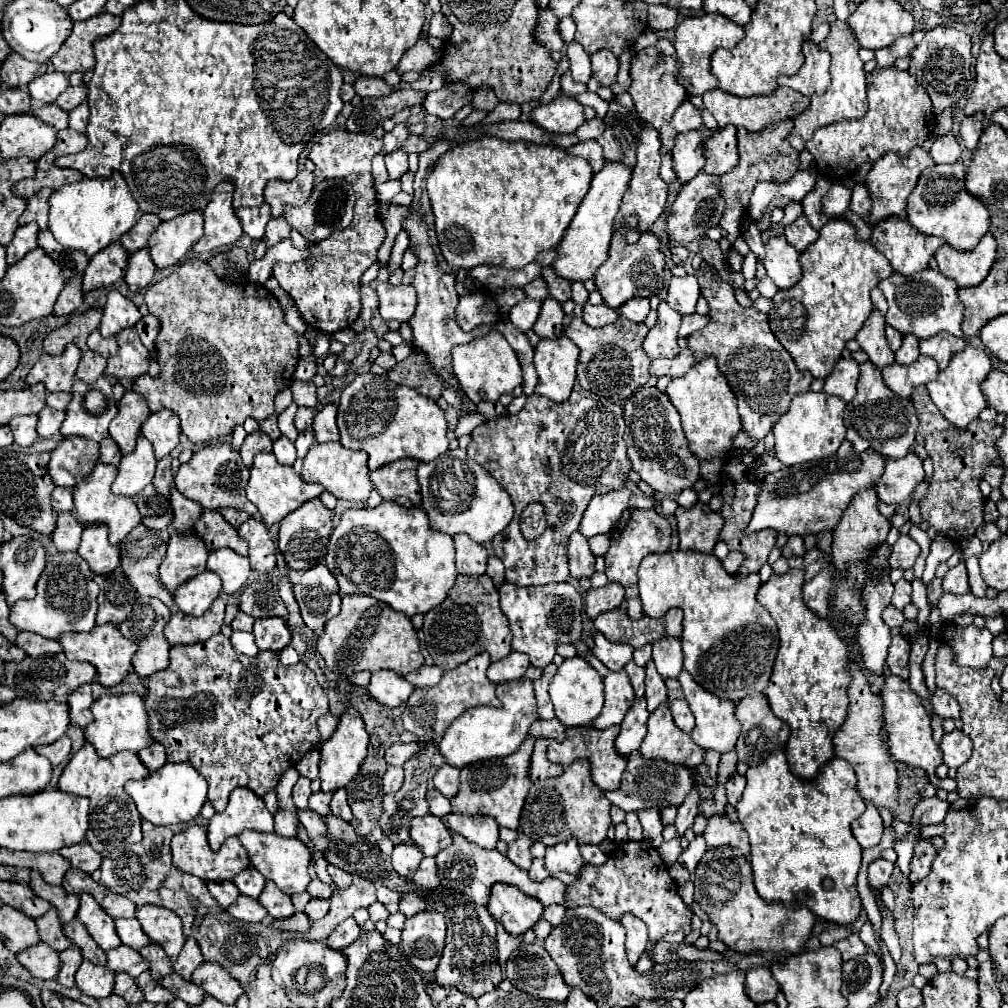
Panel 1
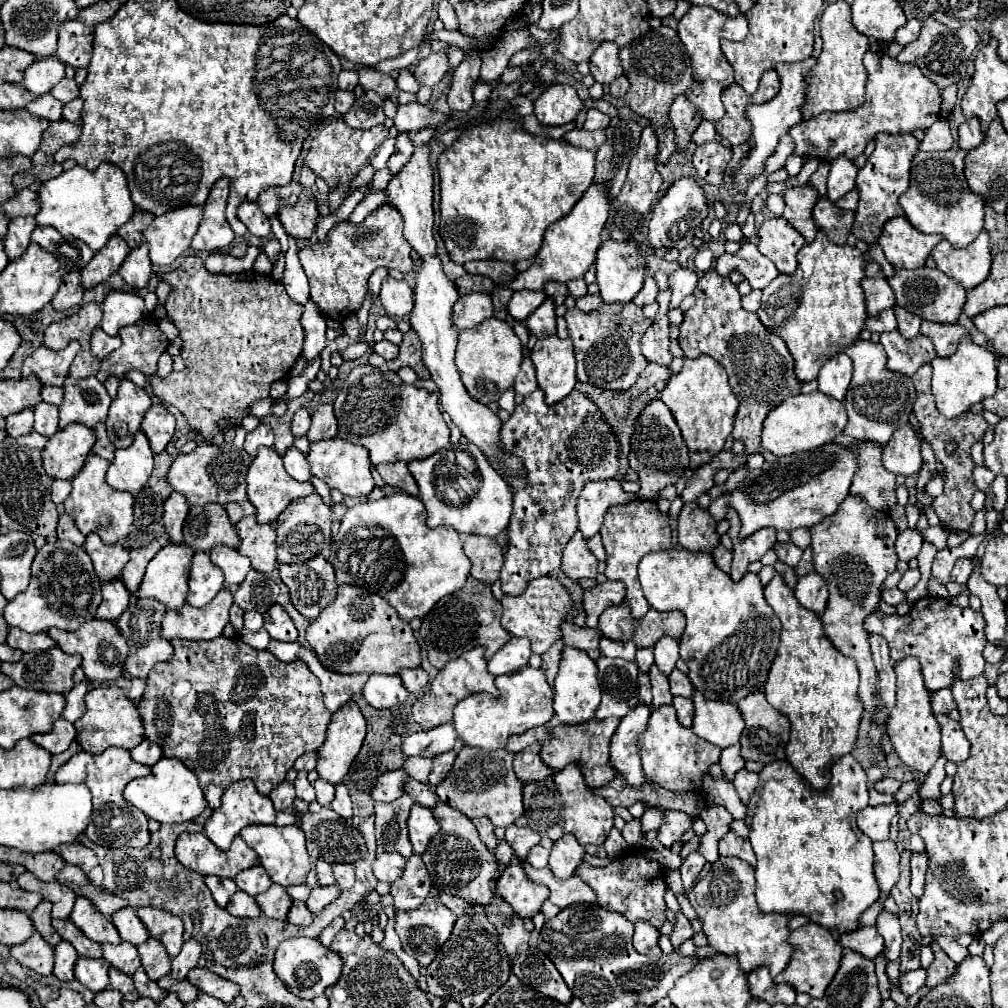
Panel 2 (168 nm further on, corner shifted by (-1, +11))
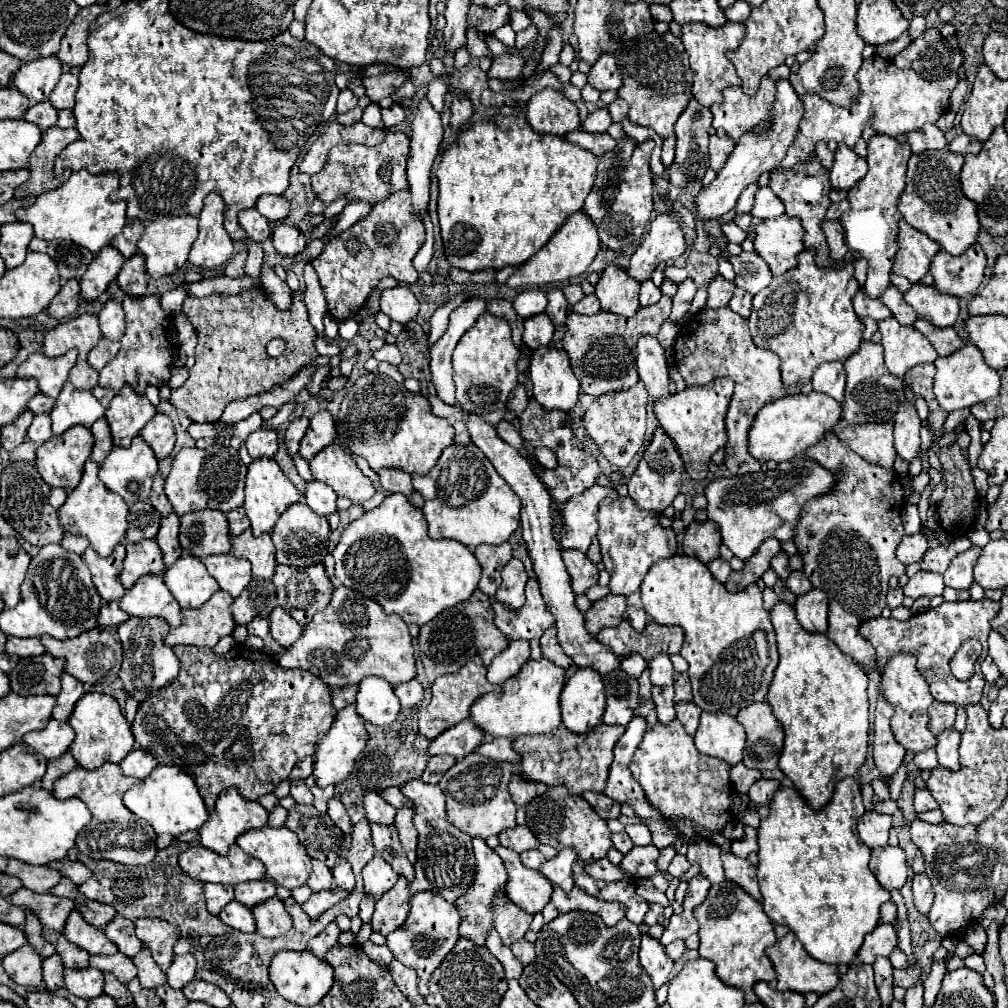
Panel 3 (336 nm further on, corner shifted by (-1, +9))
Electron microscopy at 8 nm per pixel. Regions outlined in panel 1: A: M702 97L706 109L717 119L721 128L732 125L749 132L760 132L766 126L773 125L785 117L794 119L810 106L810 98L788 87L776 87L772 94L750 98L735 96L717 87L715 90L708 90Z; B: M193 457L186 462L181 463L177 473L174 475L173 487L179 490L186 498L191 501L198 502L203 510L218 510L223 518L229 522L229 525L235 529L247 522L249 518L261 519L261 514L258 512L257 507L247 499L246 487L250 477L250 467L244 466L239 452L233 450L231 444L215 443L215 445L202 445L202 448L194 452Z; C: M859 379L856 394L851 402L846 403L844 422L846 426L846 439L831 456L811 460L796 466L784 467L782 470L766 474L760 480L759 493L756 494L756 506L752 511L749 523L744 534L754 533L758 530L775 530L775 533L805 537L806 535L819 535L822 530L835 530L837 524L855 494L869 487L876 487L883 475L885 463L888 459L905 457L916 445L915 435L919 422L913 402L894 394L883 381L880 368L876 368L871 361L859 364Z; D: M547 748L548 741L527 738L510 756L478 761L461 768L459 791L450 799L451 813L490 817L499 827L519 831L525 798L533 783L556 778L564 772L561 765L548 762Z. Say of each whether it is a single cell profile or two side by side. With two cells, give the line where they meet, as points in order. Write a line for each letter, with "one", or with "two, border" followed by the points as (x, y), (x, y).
A: one
B: two, border (218, 510), (222, 507), (234, 507), (242, 509), (252, 516)
C: two, border (846, 438), (853, 449), (857, 451), (870, 449), (883, 456), (886, 460)
D: two, border (534, 741), (527, 766), (527, 776), (532, 783)

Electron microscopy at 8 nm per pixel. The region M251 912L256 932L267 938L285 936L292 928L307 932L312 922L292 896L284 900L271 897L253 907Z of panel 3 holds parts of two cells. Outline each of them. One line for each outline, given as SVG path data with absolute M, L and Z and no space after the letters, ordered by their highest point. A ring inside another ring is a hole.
M276 896L256 905L251 912L256 923L256 932L262 937L285 936L293 928L291 915L286 911L283 900Z
M287 897L283 900L286 911L293 919L293 928L301 932L307 932L311 926L311 919L304 913L302 907L294 901L293 897Z

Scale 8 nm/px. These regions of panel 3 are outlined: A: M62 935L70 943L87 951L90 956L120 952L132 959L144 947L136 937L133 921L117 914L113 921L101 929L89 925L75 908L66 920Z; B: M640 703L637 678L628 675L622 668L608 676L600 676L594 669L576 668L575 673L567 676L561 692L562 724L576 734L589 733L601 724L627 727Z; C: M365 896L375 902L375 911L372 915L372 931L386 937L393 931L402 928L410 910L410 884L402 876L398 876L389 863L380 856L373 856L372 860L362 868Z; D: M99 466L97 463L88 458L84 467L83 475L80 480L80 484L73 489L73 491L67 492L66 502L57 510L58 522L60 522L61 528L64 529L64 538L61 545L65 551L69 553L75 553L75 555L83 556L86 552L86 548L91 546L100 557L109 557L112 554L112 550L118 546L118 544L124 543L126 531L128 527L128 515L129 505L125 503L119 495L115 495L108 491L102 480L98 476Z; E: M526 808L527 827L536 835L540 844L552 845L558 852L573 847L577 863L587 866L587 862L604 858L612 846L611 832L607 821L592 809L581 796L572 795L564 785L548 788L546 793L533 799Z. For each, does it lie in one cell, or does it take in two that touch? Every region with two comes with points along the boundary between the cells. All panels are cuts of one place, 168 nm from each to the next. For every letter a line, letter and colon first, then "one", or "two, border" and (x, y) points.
A: two, border (102, 929), (102, 932), (118, 951)
B: two, border (603, 676), (602, 681), (606, 699), (601, 717), (602, 723)
C: two, border (399, 876), (391, 887), (375, 902)
D: two, border (65, 532), (83, 535), (90, 545)
E: one

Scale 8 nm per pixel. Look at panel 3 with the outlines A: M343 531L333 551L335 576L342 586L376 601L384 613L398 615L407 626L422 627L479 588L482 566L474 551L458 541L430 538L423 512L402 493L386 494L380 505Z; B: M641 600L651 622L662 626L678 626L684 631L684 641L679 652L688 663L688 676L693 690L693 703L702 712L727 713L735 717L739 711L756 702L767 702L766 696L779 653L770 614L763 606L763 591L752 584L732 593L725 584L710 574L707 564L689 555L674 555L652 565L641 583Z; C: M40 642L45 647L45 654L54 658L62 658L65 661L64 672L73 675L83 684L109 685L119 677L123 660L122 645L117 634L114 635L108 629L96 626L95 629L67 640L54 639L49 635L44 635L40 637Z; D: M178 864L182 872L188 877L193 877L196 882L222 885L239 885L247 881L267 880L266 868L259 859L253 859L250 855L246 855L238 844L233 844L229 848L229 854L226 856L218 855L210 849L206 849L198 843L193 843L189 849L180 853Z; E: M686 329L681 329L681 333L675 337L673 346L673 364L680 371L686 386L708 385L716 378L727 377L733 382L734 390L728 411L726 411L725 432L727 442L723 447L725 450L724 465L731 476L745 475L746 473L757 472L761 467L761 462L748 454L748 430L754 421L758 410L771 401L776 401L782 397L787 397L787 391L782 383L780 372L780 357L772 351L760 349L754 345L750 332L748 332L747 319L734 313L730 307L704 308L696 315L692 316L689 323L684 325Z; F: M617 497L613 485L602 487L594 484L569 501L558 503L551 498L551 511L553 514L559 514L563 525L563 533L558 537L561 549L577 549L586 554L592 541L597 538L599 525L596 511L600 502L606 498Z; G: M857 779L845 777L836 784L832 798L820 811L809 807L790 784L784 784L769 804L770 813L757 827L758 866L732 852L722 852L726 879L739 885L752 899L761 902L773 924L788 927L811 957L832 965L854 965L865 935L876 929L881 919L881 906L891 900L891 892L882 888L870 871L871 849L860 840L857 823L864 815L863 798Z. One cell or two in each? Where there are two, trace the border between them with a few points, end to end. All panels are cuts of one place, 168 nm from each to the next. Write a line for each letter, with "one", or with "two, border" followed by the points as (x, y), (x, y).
A: one
B: one
C: one
D: one
E: one
F: one
G: two, border (757, 867), (756, 879), (762, 897), (761, 901)

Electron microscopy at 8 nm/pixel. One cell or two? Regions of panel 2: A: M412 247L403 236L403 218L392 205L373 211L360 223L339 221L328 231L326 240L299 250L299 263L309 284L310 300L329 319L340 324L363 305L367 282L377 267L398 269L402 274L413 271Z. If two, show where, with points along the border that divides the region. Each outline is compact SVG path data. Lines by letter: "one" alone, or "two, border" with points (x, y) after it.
A: one

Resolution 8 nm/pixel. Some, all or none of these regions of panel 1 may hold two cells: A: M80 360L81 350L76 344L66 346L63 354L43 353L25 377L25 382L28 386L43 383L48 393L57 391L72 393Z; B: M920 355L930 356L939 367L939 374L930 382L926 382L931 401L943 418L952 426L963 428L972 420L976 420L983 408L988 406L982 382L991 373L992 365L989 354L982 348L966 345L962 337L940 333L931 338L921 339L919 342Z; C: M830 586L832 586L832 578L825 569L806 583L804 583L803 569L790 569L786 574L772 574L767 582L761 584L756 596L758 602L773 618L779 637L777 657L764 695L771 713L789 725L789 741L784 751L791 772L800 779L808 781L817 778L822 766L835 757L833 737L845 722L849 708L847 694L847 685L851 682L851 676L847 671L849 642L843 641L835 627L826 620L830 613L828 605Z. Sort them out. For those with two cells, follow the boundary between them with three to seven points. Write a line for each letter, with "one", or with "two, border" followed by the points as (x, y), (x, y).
A: one
B: two, border (965, 344), (951, 357), (940, 371)
C: two, border (804, 583), (801, 586), (804, 604), (825, 619)

